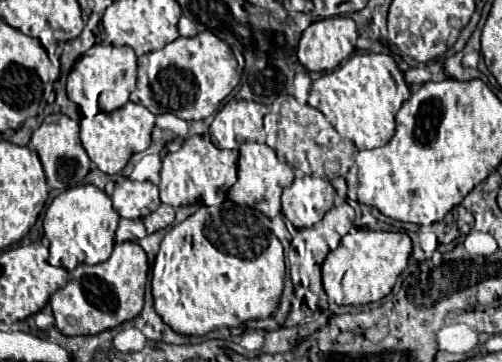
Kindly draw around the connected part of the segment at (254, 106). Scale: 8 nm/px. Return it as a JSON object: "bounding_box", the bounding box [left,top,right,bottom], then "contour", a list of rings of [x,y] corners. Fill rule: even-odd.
{"bounding_box":[210,100,268,150],"contour":[[[230,100],[210,124],[211,141],[218,148],[238,150],[244,142],[264,142],[262,118],[268,112],[264,104],[248,100]]]}

